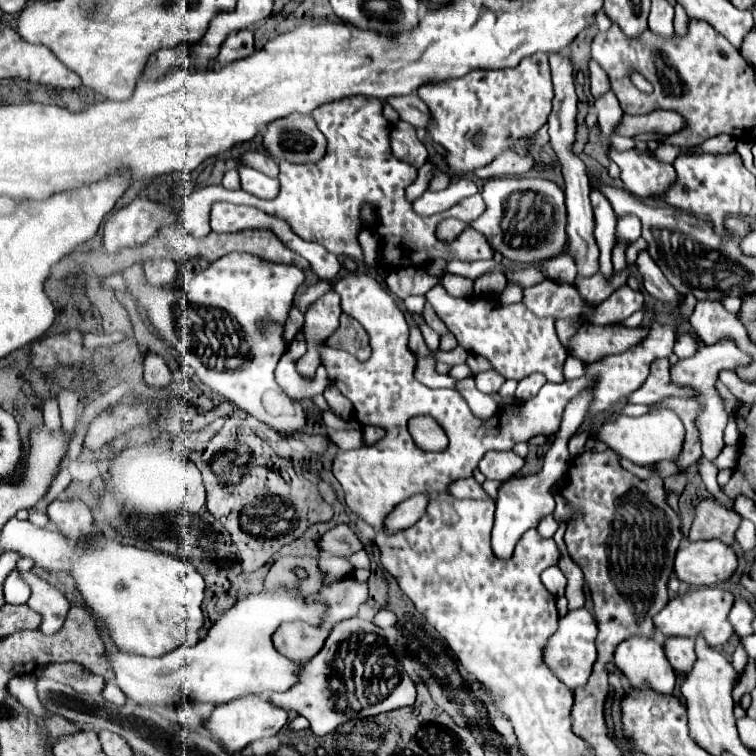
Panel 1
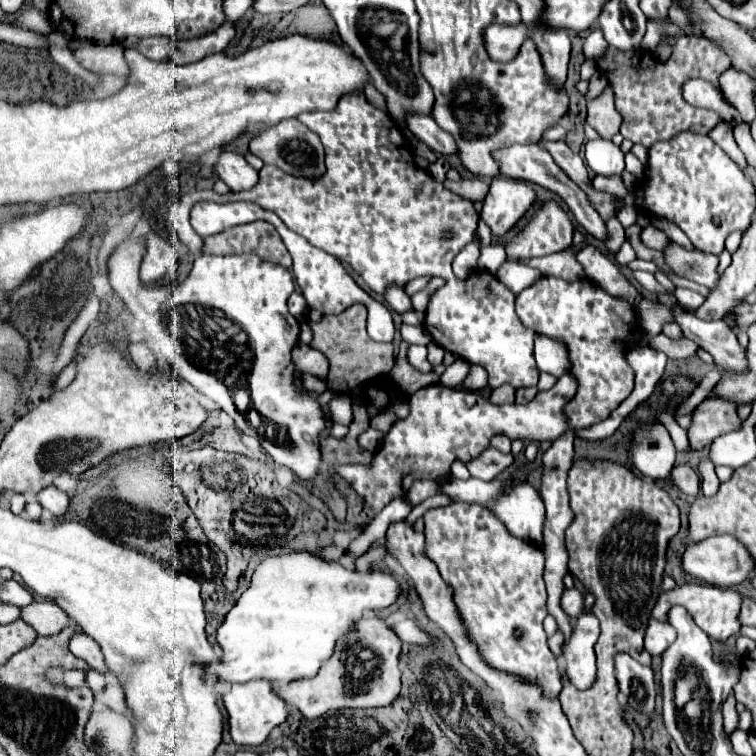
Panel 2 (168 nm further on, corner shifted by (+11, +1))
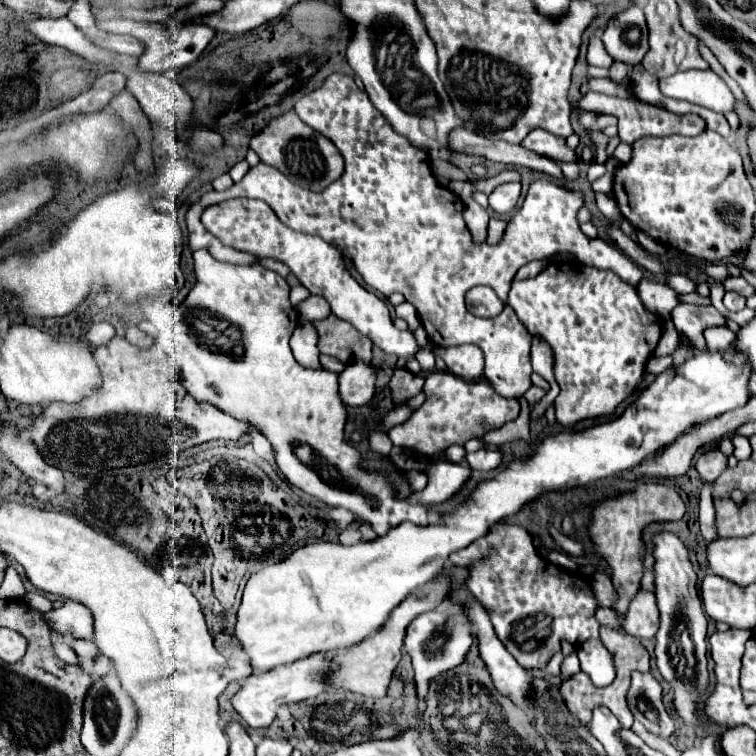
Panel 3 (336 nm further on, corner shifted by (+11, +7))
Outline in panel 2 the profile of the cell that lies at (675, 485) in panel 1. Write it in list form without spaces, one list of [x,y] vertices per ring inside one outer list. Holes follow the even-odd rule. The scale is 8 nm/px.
[[[674,466],[672,468],[672,480],[676,482],[676,486],[688,494],[688,496],[696,496],[698,494],[698,484],[700,484],[700,478],[696,474],[696,470],[692,470],[690,466]]]

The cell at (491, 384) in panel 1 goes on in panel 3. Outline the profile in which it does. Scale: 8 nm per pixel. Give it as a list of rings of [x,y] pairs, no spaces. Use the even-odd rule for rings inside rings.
[[[462,344],[462,346],[448,346],[448,348],[436,348],[436,356],[440,356],[448,370],[464,380],[478,380],[484,372],[484,354],[474,344]]]

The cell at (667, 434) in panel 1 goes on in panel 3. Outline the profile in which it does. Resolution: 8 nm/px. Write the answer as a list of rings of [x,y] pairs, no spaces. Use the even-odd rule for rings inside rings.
[[[728,290],[726,296],[724,296],[724,306],[730,310],[730,312],[740,312],[746,308],[746,298],[736,294],[734,290]]]

